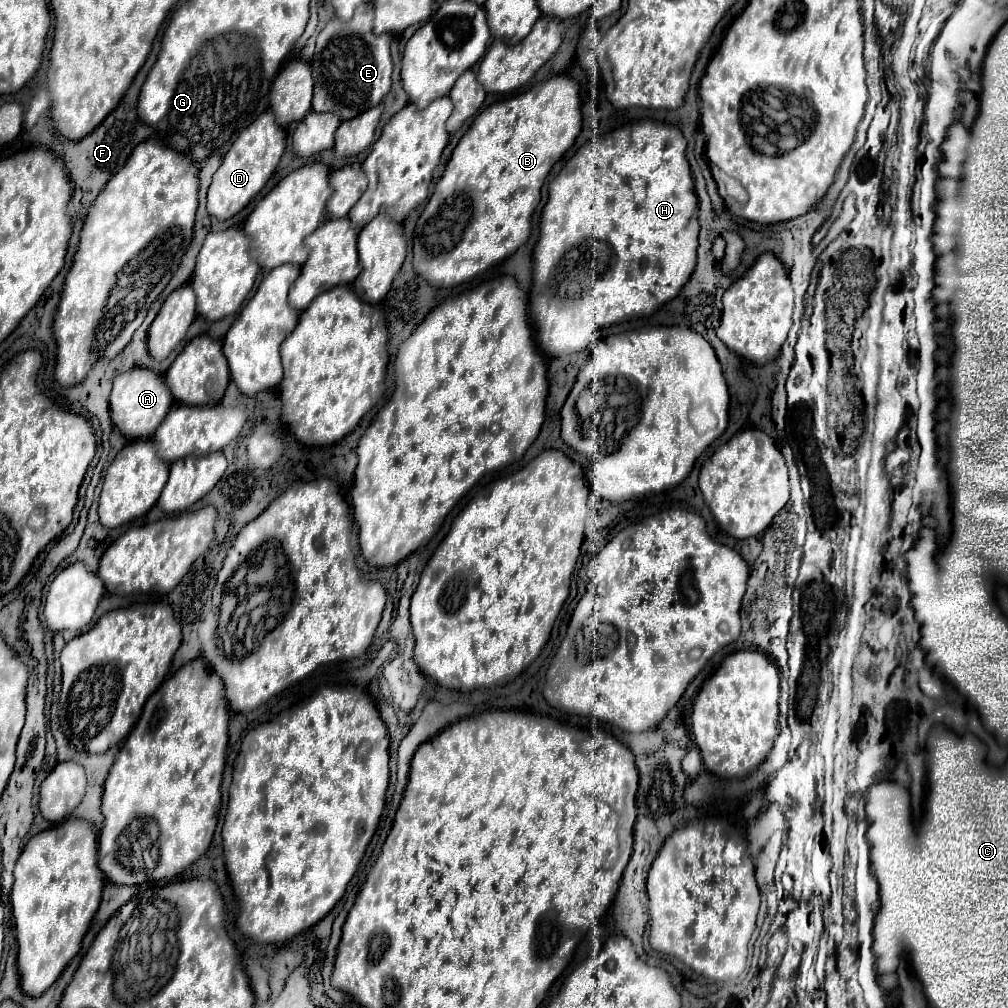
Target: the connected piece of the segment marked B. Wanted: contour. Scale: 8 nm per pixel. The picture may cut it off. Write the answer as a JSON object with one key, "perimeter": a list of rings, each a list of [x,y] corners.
{"perimeter":[[[565,75],[546,79],[525,93],[513,95],[483,109],[453,149],[445,175],[435,185],[435,191],[417,221],[413,245],[415,271],[435,287],[449,287],[465,283],[497,261],[513,255],[529,239],[531,215],[539,203],[545,177],[563,157],[563,153],[575,143],[579,131],[579,87],[571,77]]]}

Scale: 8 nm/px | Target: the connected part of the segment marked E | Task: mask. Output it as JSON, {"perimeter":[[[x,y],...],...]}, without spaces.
{"perimeter":[[[373,3],[359,5],[353,19],[349,23],[343,23],[339,19],[331,19],[323,31],[317,35],[317,47],[311,61],[311,71],[315,79],[315,93],[313,93],[313,111],[315,113],[337,113],[341,121],[353,119],[355,115],[361,115],[369,107],[375,107],[381,103],[381,99],[391,89],[391,51],[389,51],[389,35],[375,35],[371,31],[373,27]]]}

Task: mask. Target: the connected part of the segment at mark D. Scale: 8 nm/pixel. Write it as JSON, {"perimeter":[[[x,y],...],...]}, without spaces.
{"perimeter":[[[265,111],[247,127],[231,145],[227,155],[223,157],[221,167],[213,175],[213,183],[209,185],[207,195],[207,211],[209,215],[217,219],[231,219],[237,215],[269,181],[273,175],[281,155],[285,151],[285,131],[275,123],[275,115],[271,111]]]}

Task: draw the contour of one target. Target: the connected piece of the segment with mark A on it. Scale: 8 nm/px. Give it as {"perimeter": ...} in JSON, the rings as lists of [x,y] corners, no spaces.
{"perimeter":[[[135,367],[119,375],[119,379],[115,379],[111,401],[109,401],[111,421],[127,439],[149,439],[159,427],[159,423],[165,419],[171,403],[173,403],[173,397],[163,375],[151,369]]]}

